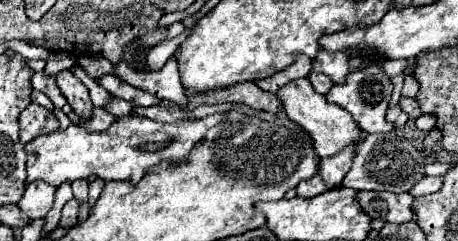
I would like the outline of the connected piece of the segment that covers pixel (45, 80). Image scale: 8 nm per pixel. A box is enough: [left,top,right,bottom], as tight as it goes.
[30,71,64,99]

